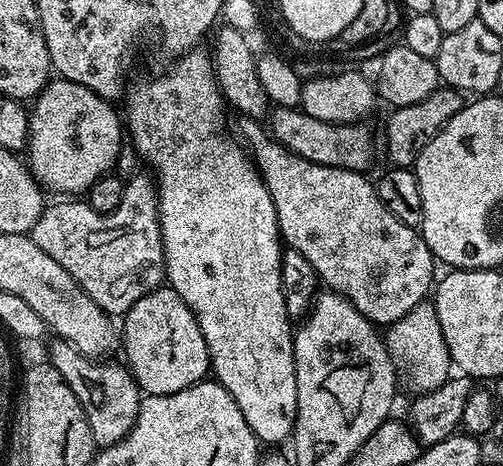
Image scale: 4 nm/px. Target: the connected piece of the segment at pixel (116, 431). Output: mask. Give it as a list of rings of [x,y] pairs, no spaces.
[[[56,341],[53,344],[53,347],[48,351],[49,356],[47,355],[47,358],[50,360],[52,367],[58,369],[58,373],[62,373],[66,385],[70,385],[70,389],[74,389],[74,397],[78,397],[78,401],[86,413],[86,421],[90,421],[90,433],[94,437],[97,448],[103,449],[122,441],[122,437],[126,437],[126,433],[130,433],[130,429],[138,417],[138,409],[142,398],[140,386],[137,385],[132,372],[123,362],[108,363],[112,361],[87,359],[85,355],[73,349],[69,343]]]

